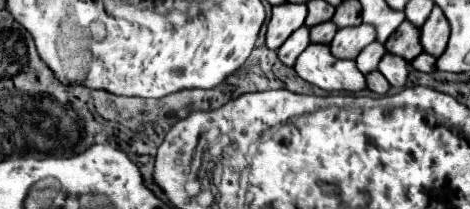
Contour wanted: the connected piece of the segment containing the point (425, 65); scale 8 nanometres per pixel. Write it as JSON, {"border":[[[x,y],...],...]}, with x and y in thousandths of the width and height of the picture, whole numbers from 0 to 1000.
{"border":[[[896,249],[887,278],[879,278],[874,297],[870,297],[883,335],[891,335],[891,344],[921,344],[926,335],[926,278],[917,268],[917,258],[909,258],[909,249]]]}

